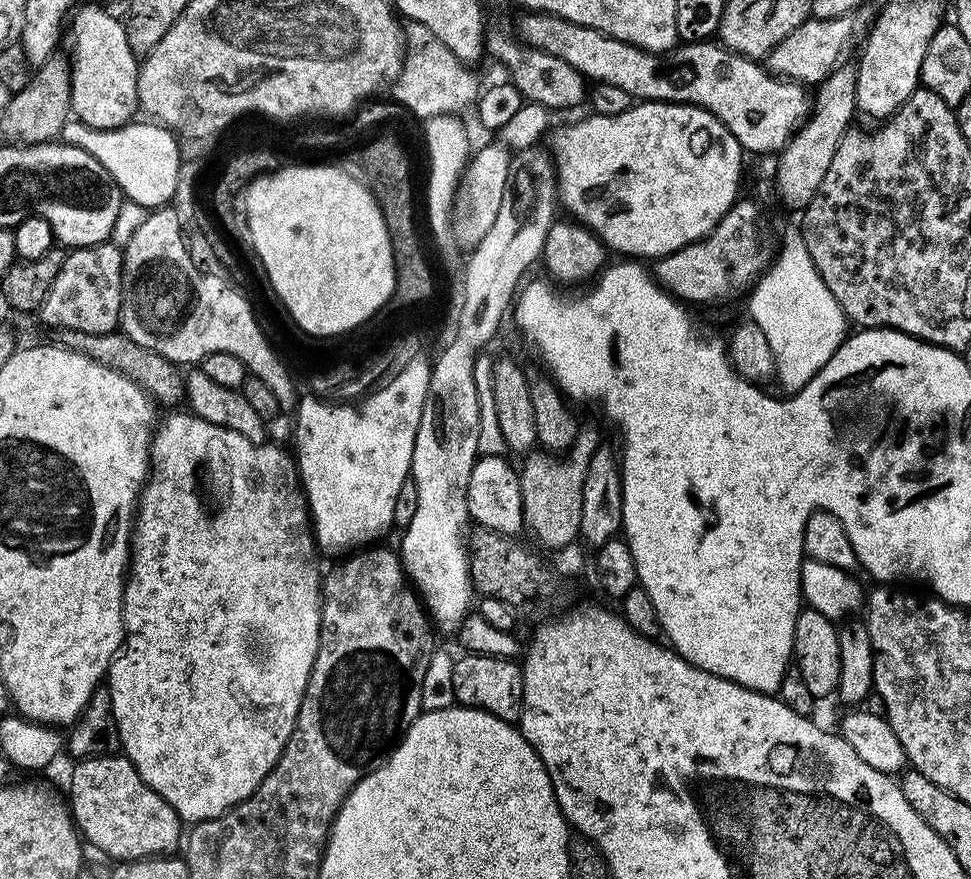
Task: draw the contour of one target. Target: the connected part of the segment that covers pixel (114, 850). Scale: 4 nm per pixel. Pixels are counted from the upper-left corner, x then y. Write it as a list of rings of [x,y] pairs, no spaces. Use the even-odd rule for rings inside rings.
[[[92,756],[79,761],[75,767],[70,811],[81,837],[89,845],[92,843],[98,851],[113,856],[116,862],[146,860],[150,856],[175,853],[179,844],[181,847],[180,815],[142,782],[127,756]]]

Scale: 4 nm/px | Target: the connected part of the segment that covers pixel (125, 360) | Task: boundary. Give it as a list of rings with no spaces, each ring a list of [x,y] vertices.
[[[63,330],[59,336],[59,343],[63,347],[86,354],[86,358],[94,358],[107,368],[113,368],[116,372],[122,373],[126,378],[133,380],[143,392],[148,393],[157,405],[176,404],[179,400],[181,403],[185,399],[185,377],[181,369],[172,361],[162,358],[162,354],[154,354],[154,350],[146,350],[138,346],[138,342],[134,342],[123,332],[117,330],[106,334],[86,334],[82,330]]]

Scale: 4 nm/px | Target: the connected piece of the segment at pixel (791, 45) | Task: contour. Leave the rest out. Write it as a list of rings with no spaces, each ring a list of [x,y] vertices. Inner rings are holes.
[[[871,7],[855,8],[853,12],[842,14],[838,18],[818,20],[810,18],[794,30],[766,57],[766,67],[773,76],[787,78],[801,86],[818,86],[835,68],[845,67],[848,60],[857,51],[858,45],[867,37],[874,20]]]

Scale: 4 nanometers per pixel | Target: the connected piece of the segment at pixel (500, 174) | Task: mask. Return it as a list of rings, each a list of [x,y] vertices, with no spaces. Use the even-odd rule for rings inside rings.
[[[504,141],[494,142],[482,147],[469,159],[467,168],[462,176],[462,183],[456,203],[456,235],[461,243],[474,246],[485,237],[494,224],[501,209],[502,196],[511,181],[511,166],[514,159],[511,147]]]

